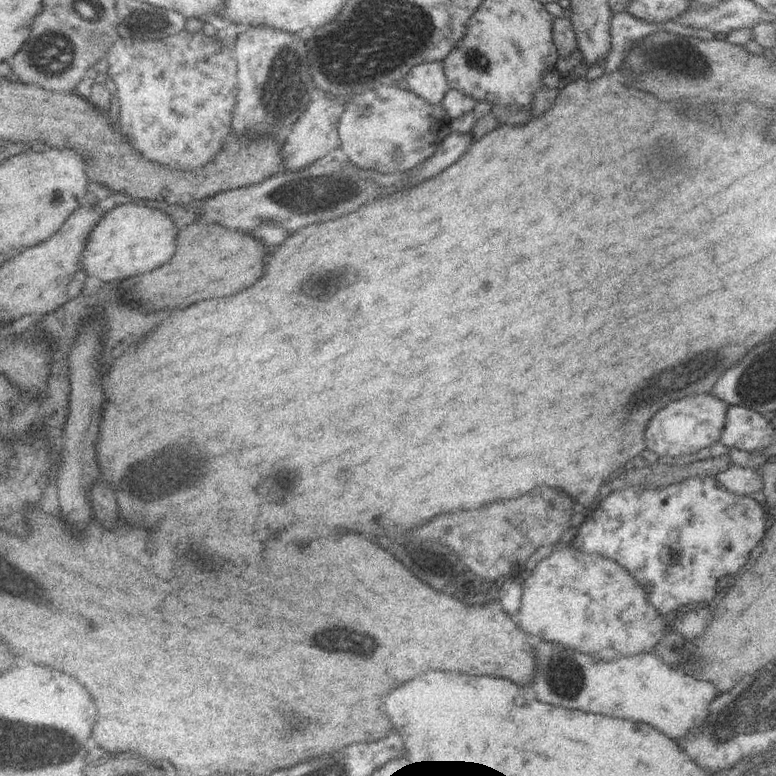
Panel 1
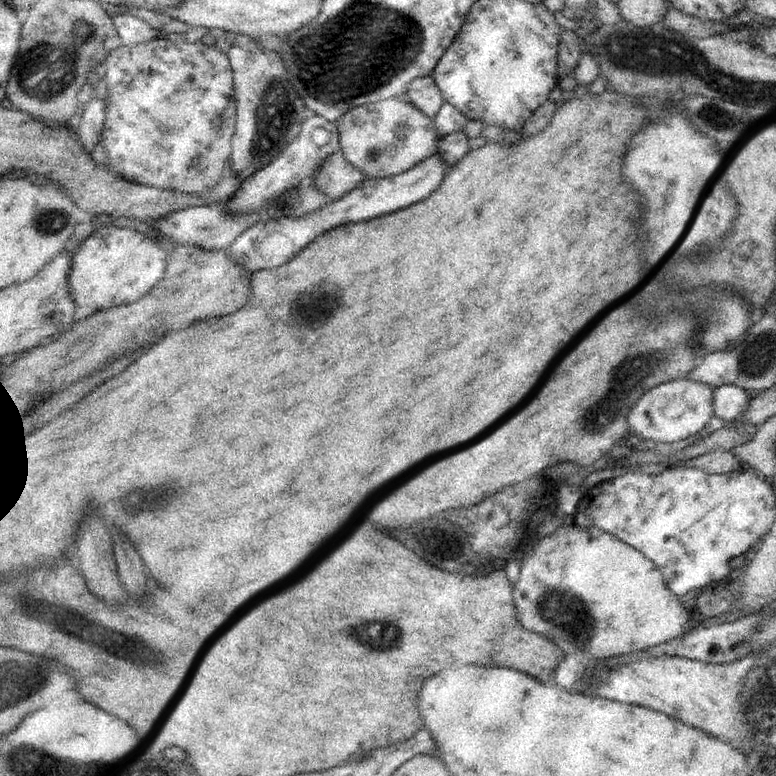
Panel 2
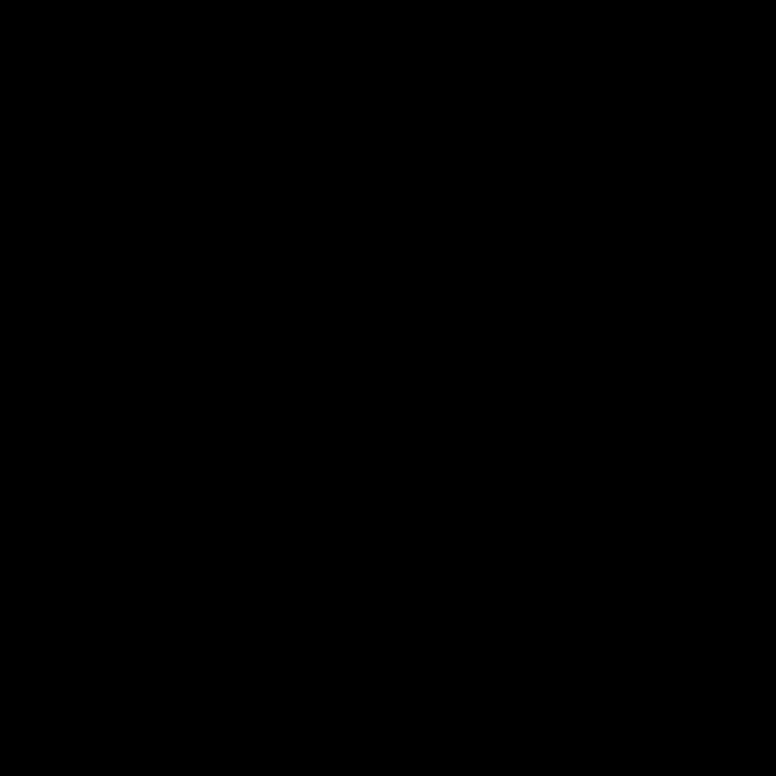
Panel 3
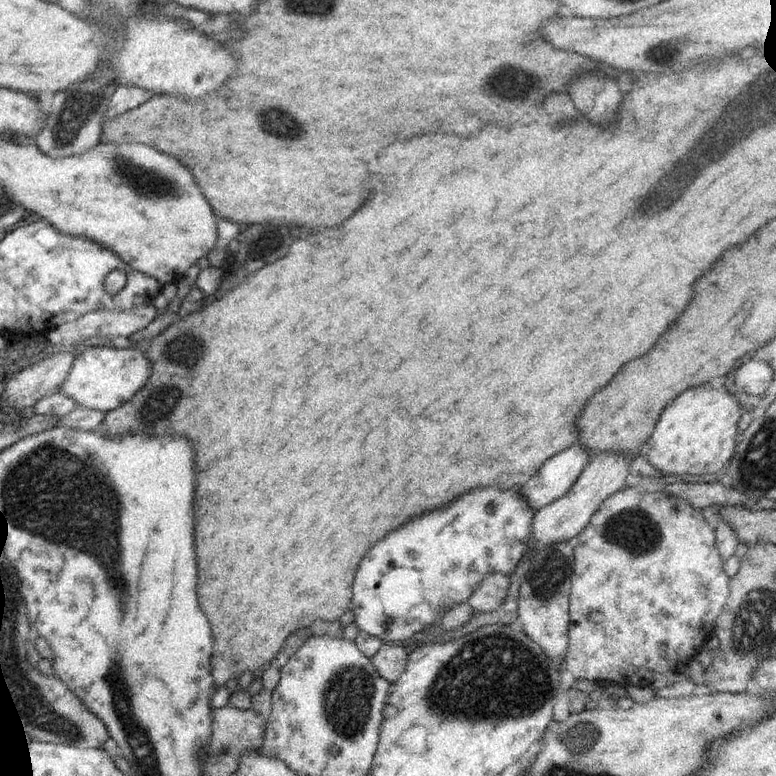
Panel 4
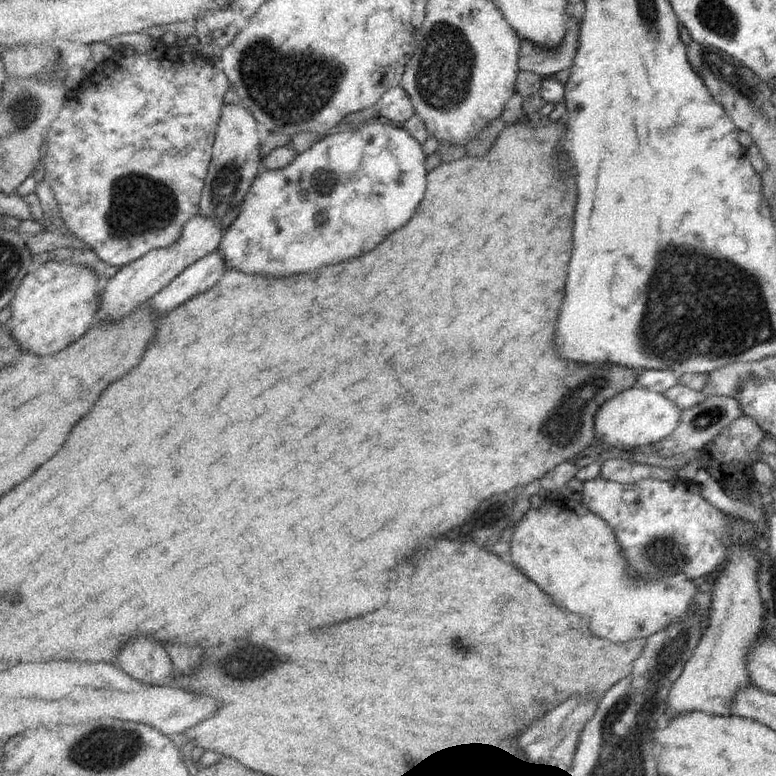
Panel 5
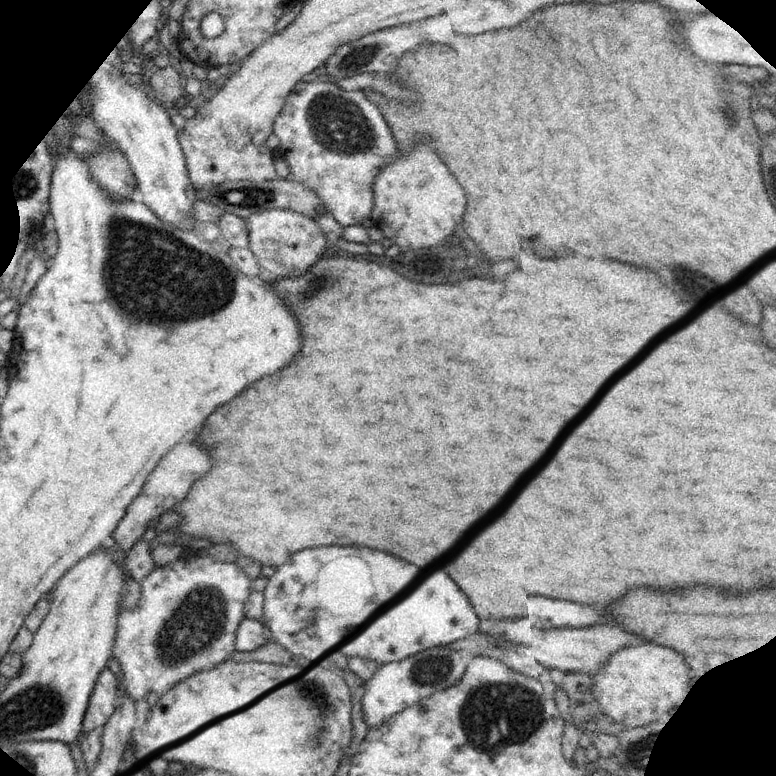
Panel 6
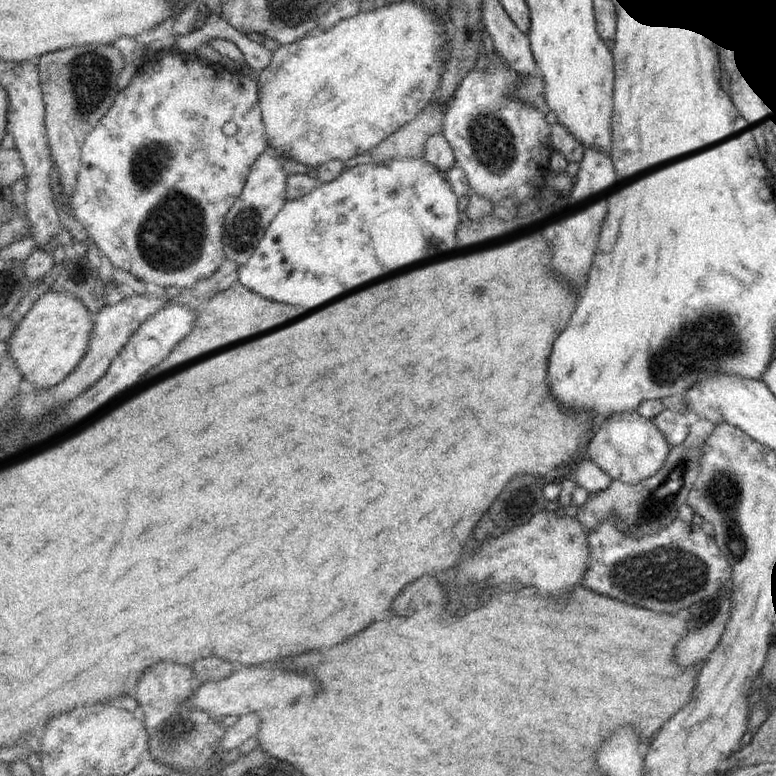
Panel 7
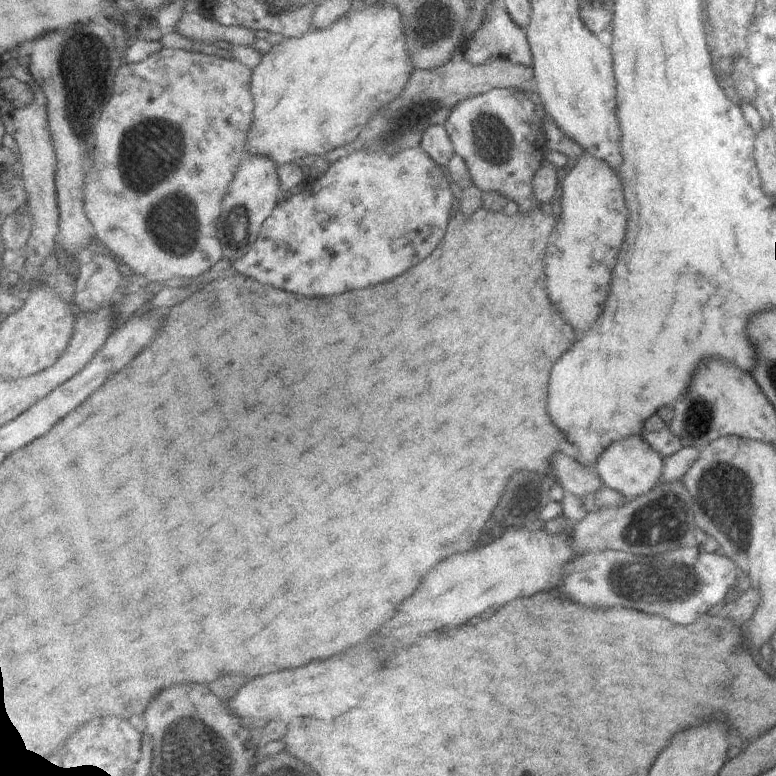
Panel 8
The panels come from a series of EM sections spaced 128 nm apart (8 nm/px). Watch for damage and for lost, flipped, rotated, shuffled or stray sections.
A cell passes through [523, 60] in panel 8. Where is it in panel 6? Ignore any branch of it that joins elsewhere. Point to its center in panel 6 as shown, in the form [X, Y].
[115, 732]

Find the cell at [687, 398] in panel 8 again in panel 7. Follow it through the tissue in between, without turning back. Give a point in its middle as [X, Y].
[733, 400]

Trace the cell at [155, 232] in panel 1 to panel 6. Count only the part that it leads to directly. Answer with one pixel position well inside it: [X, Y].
[640, 682]

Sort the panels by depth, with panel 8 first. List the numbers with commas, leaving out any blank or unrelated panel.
8, 7, 6, 5, 4, 2, 1

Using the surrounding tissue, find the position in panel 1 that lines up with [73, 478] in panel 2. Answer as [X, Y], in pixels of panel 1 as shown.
[63, 460]

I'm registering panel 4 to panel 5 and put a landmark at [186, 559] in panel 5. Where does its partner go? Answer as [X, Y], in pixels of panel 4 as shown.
[552, 184]

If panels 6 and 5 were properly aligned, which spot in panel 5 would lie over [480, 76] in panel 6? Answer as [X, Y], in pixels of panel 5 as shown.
[576, 668]

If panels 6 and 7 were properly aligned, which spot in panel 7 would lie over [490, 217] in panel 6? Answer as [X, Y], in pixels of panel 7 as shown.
[493, 598]

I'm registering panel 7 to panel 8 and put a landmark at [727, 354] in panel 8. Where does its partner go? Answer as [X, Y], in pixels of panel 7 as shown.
[721, 342]

